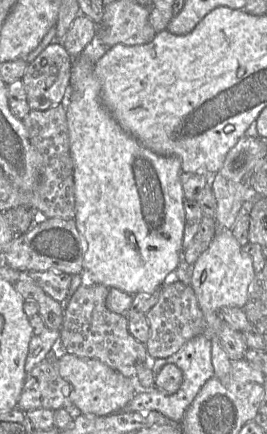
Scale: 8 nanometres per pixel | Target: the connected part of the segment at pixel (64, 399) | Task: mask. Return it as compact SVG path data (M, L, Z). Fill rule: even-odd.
M51 355L38 364L29 374L26 374L26 380L18 400L18 408L24 412L45 408L56 411L61 408L73 410L70 399L71 385L61 377L58 371L56 356Z

